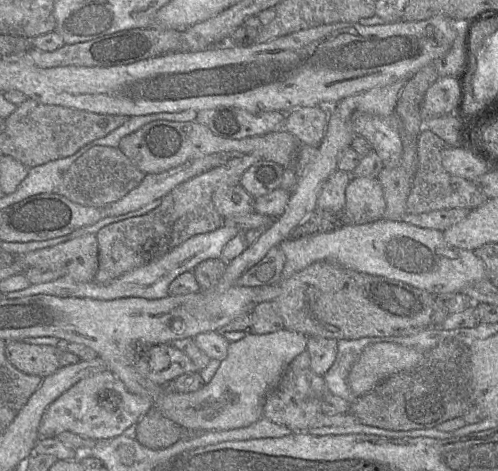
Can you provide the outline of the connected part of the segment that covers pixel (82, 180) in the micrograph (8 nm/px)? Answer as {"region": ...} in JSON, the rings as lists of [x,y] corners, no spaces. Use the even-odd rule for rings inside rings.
{"region":[[[96,145],[72,164],[57,187],[56,193],[84,206],[104,208],[137,187],[145,175],[118,148]]]}

